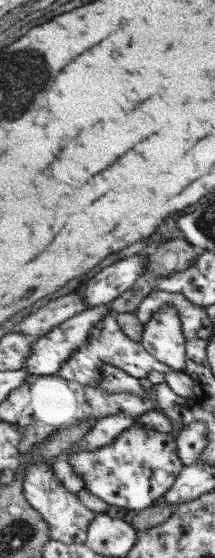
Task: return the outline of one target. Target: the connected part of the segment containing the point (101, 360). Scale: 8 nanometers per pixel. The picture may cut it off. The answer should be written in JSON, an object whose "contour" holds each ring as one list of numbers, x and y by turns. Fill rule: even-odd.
{"contour":[[108,315,103,318,103,322,95,327,91,337,84,342,84,346,80,347,72,357,59,369,59,374,66,379,74,380,82,383,82,385,94,386,100,382,104,375,104,364,114,365,138,379,148,377,152,371,156,370,163,374,174,372,174,368,162,363,158,358,146,351,142,341,130,338,117,321,116,315]]}

